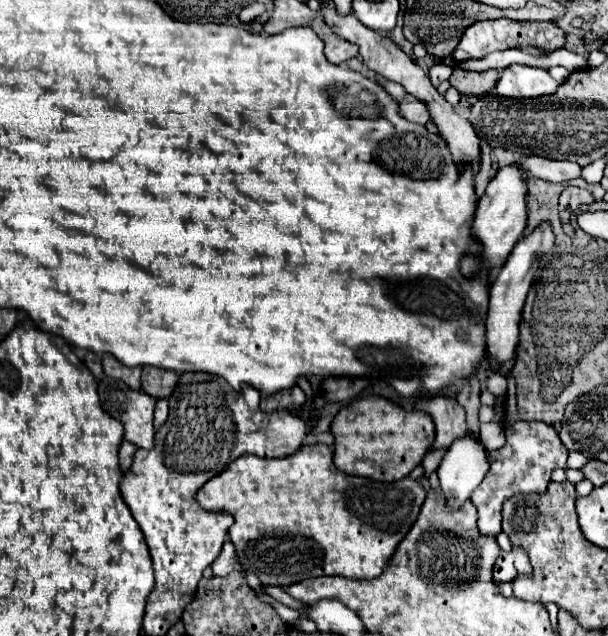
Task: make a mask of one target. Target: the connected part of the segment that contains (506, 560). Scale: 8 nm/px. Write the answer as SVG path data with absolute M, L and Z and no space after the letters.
M511 548L511 552L501 552L501 556L497 558L495 570L493 570L493 578L497 584L503 582L511 582L521 574L531 574L531 562L527 560L527 552L523 552L523 548Z

